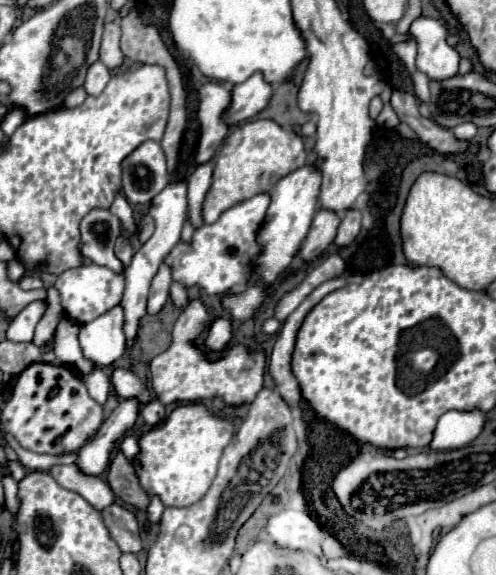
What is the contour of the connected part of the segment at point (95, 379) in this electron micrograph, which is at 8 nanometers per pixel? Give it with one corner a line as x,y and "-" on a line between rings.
98,368
96,372
92,372
90,376
84,378
86,382
86,388
90,392
90,396
98,402
98,404
104,404
108,394
110,394
110,378

